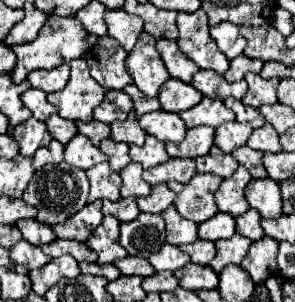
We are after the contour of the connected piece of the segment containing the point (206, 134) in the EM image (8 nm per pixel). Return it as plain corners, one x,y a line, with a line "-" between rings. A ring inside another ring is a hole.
205,125
205,127
187,129
187,135
181,143
165,143
165,149
171,157
195,159
209,153
209,149
213,147
213,141
215,141
215,129

